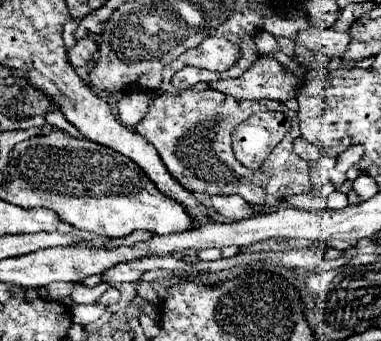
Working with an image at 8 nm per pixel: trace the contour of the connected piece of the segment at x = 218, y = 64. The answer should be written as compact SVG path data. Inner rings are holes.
M208 38L202 44L198 44L194 50L188 50L180 58L176 58L172 64L164 68L162 86L156 90L148 114L144 120L136 124L136 132L144 136L162 158L164 166L172 174L174 180L178 180L186 190L200 192L200 194L240 194L246 202L258 204L258 206L276 206L278 200L292 196L292 194L308 194L312 192L310 182L310 168L308 162L302 160L294 150L292 142L300 136L298 128L298 116L296 112L288 110L282 102L276 100L238 100L230 94L218 92L214 88L208 88L204 92L194 90L180 90L171 82L171 77L182 70L184 66L196 66L206 70L226 70L238 60L236 44L224 40L224 38ZM266 110L280 110L286 116L292 118L292 130L284 136L284 140L276 148L278 158L270 158L266 162L264 170L248 170L244 168L232 152L232 132L236 126L240 126L248 116L256 112Z

